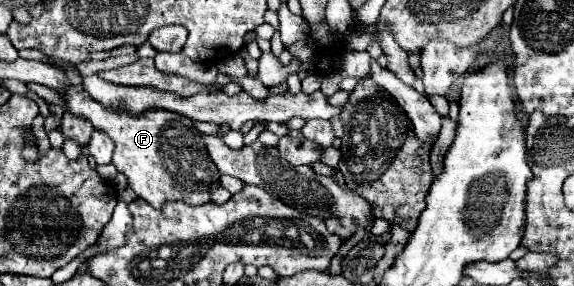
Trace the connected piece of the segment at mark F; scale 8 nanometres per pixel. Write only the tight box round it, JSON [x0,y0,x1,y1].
[65,89,221,209]

